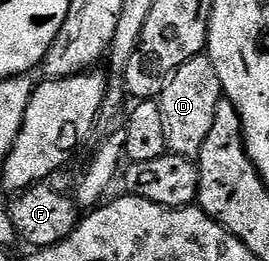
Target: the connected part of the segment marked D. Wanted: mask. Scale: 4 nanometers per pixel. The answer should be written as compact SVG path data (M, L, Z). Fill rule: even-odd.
M206 53L185 60L172 74L164 78L157 101L163 139L170 153L184 156L198 155L201 144L213 124L213 112L221 101L222 93L223 89L217 80L217 72Z

